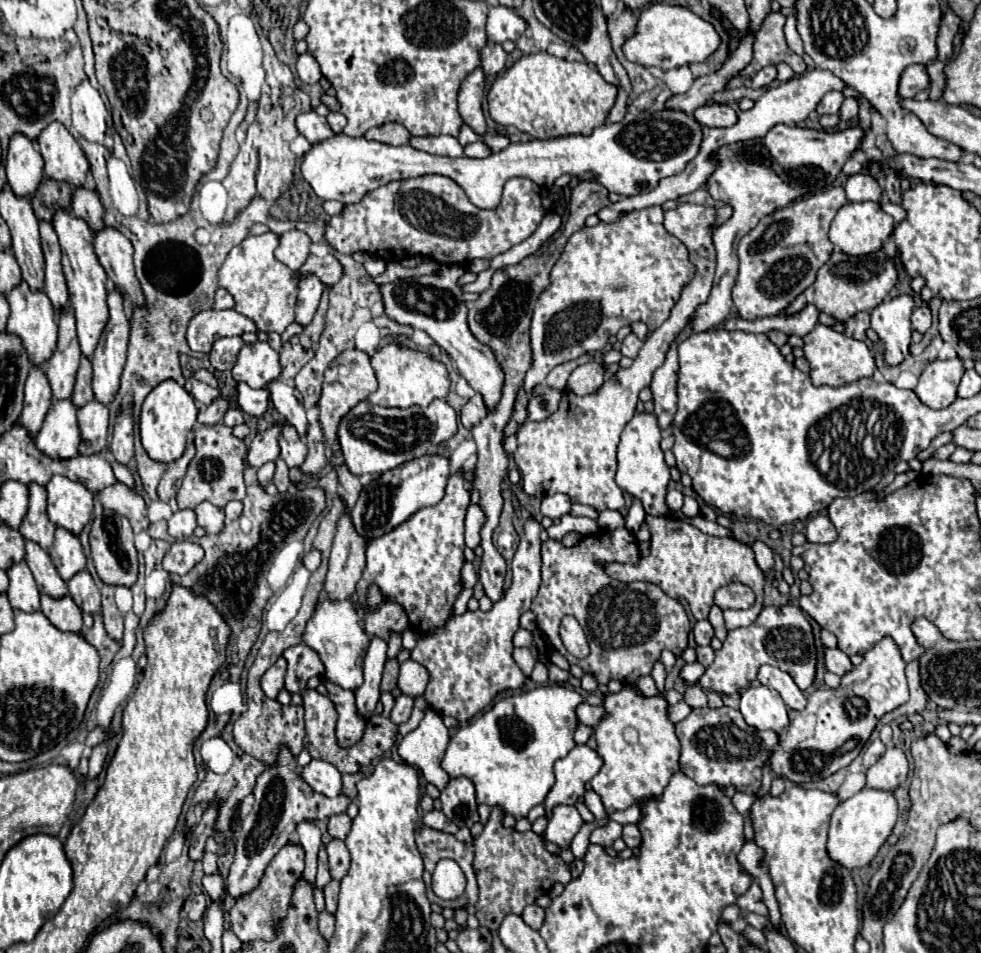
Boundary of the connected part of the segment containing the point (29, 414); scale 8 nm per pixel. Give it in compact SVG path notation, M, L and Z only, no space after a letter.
M34 366L26 380L26 396L24 396L24 410L20 416L20 424L32 432L32 438L36 432L40 432L40 424L44 422L44 416L48 408L52 406L52 392L48 378L42 368Z

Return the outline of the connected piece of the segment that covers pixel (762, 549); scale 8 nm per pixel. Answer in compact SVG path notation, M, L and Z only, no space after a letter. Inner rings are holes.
M756 540L756 542L752 544L752 548L754 548L754 554L756 554L758 566L760 566L764 572L768 572L768 570L772 568L772 564L774 564L774 560L772 560L772 550L770 550L762 540Z

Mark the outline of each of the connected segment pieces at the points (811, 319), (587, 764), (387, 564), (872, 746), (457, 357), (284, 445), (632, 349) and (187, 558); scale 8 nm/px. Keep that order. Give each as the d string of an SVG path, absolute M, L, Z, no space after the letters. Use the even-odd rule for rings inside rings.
M808 304L796 314L778 314L772 318L760 318L754 322L742 320L742 318L730 318L724 322L726 330L742 330L742 332L768 332L768 330L780 330L784 334L796 334L806 336L814 324L818 324L819 311Z
M574 746L572 752L554 764L556 784L546 796L546 816L550 816L552 806L558 804L576 804L576 800L584 794L584 784L602 768L600 754L592 748Z
M462 472L452 474L448 480L448 486L446 486L446 496L436 506L420 508L416 514L412 514L406 522L402 522L394 530L368 542L364 576L356 586L356 596L364 610L366 610L366 606L364 606L366 588L370 584L378 584L384 596L388 596L390 600L404 606L408 620L416 632L432 632L434 628L440 628L446 624L446 620L452 614L452 604L462 590L460 570L464 564L464 548L466 548L464 546L464 516L470 506L470 490L466 486L468 484L466 484Z
M876 738L874 742L870 742L870 744L866 746L866 752L864 752L864 766L870 768L884 752L886 752L886 746L882 744L880 738Z
M452 264L452 266L442 266L442 272L438 276L418 276L418 278L396 280L396 282L384 284L382 298L384 298L384 306L386 306L386 316L394 318L400 324L420 328L428 336L432 336L438 342L438 346L450 354L460 376L478 394L482 394L482 400L484 400L488 412L494 412L496 404L500 402L500 396L502 396L504 372L502 372L502 366L498 364L492 348L478 342L466 324L468 308L462 300L462 288L456 284L456 280L462 274L464 274L464 268L458 264Z
M286 424L284 430L282 430L282 436L280 436L280 458L290 466L290 468L296 468L296 466L302 466L306 454L308 454L308 448L306 448L306 442L296 434L296 430Z
M628 334L626 338L624 338L624 342L622 342L622 348L620 348L620 352L624 354L624 356L630 356L630 358L636 358L636 354L638 354L638 350L642 348L642 340L636 336L636 334Z
M178 540L172 544L168 554L164 556L164 570L170 574L184 576L204 558L204 550L194 540Z

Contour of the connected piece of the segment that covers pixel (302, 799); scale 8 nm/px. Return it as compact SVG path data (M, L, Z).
M282 748L278 762L272 768L268 768L264 774L258 776L258 782L254 788L254 808L240 822L240 832L236 832L236 838L234 838L236 854L234 854L230 874L226 878L226 890L234 898L240 898L240 896L252 892L260 884L260 878L262 878L266 866L276 856L276 852L290 840L298 822L330 818L334 814L346 812L348 804L352 802L344 794L340 794L336 798L328 798L324 794L314 792L302 780L302 776L292 772L294 766L296 766L296 758L290 754L288 748Z

